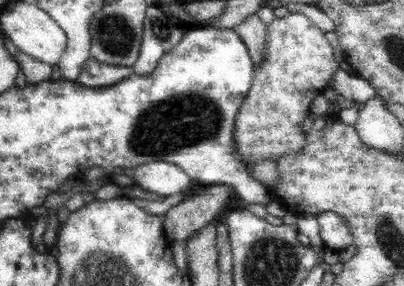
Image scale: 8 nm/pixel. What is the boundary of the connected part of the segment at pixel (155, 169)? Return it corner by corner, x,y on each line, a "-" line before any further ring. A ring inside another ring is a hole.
151,161
136,166
130,172
134,184
156,195
174,195
186,193
193,180
183,169
167,161

